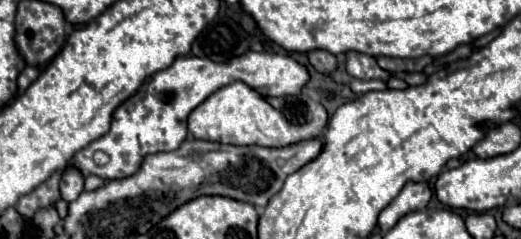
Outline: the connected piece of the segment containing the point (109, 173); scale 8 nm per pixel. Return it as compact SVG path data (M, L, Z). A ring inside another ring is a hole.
M248 53L242 57L232 57L228 63L214 63L200 57L178 57L168 69L154 73L130 99L126 99L112 117L112 127L106 135L92 141L88 147L80 149L68 167L76 167L84 177L98 175L104 181L124 179L134 175L144 155L160 151L176 151L188 135L186 119L194 107L198 107L206 97L216 89L244 81L264 97L282 97L282 95L300 95L304 85L310 81L308 69L292 59L290 55L278 53ZM104 151L110 161L106 165L94 163L94 153Z

